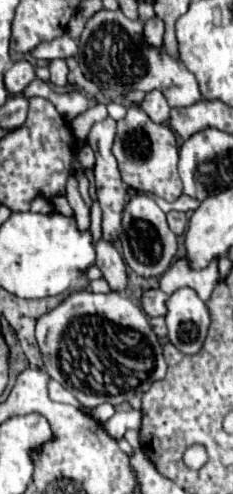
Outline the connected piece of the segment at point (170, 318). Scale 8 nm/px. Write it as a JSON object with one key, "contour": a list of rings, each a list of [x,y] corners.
{"contour":[[[177,289],[167,299],[165,321],[169,327],[169,341],[185,355],[195,355],[203,343],[209,329],[209,311],[199,295],[189,289]]]}

